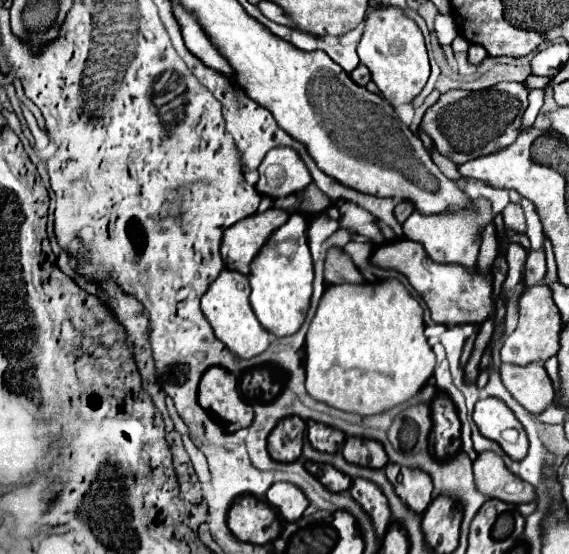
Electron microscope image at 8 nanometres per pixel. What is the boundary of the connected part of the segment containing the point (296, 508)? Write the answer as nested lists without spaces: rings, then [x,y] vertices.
[[[274,483],[268,493],[266,501],[280,513],[286,521],[296,521],[302,517],[306,507],[310,505],[306,495],[292,483]]]

